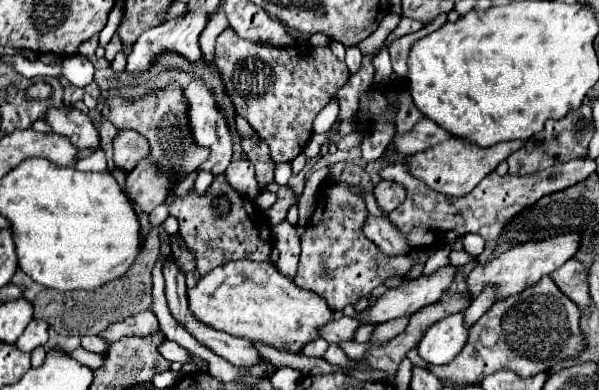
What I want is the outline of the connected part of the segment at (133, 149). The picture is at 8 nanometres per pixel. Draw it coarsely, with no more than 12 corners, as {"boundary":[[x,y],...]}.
{"boundary":[[118,129],[114,163],[132,171],[148,155],[148,141],[134,129]]}

